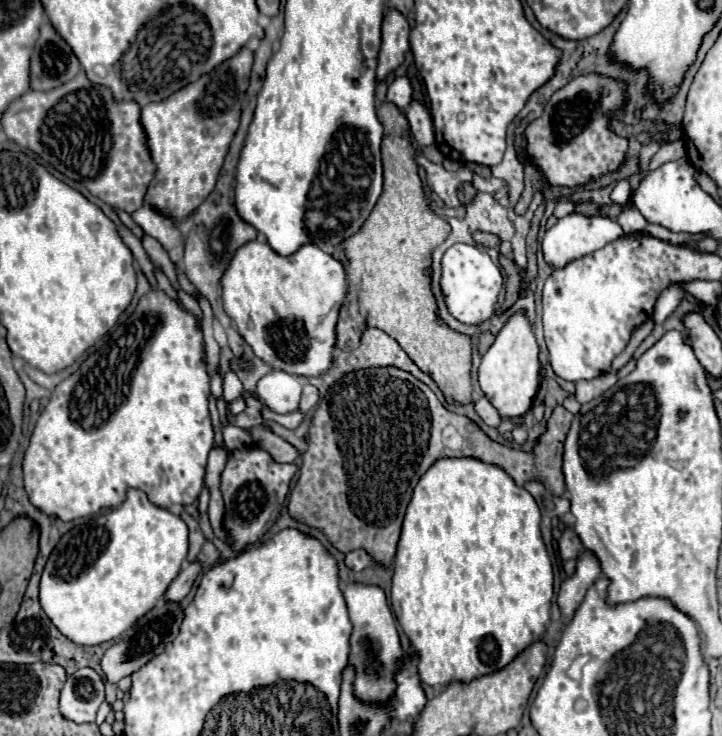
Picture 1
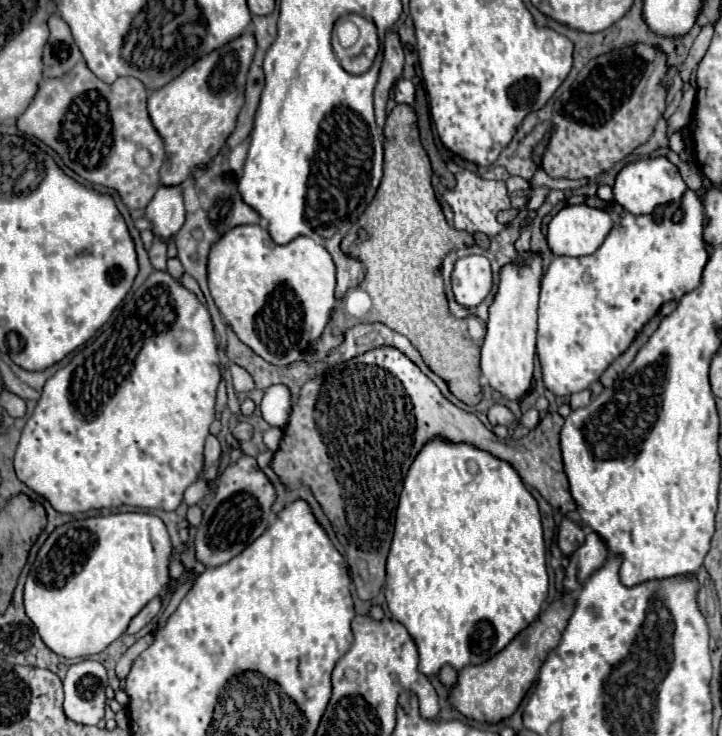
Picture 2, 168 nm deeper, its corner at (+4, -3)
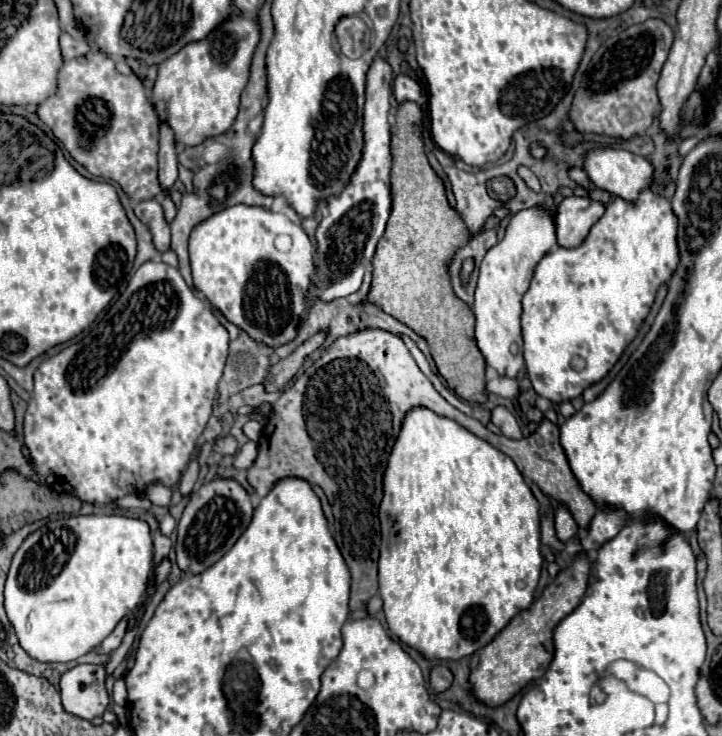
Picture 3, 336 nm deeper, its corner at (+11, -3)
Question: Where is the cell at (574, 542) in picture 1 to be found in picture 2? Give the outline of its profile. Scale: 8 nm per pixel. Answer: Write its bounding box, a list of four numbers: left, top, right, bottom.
[558,519,584,555]

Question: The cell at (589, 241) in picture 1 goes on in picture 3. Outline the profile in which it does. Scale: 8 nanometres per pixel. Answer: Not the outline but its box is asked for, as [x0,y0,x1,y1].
[555,197,605,247]

